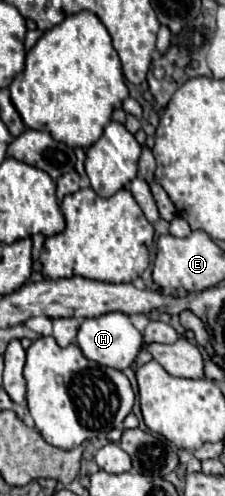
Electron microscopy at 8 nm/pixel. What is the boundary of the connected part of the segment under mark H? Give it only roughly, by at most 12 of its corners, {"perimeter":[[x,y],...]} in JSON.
{"perimeter":[[122,312],[86,318],[82,354],[126,370],[142,350],[142,334]]}

